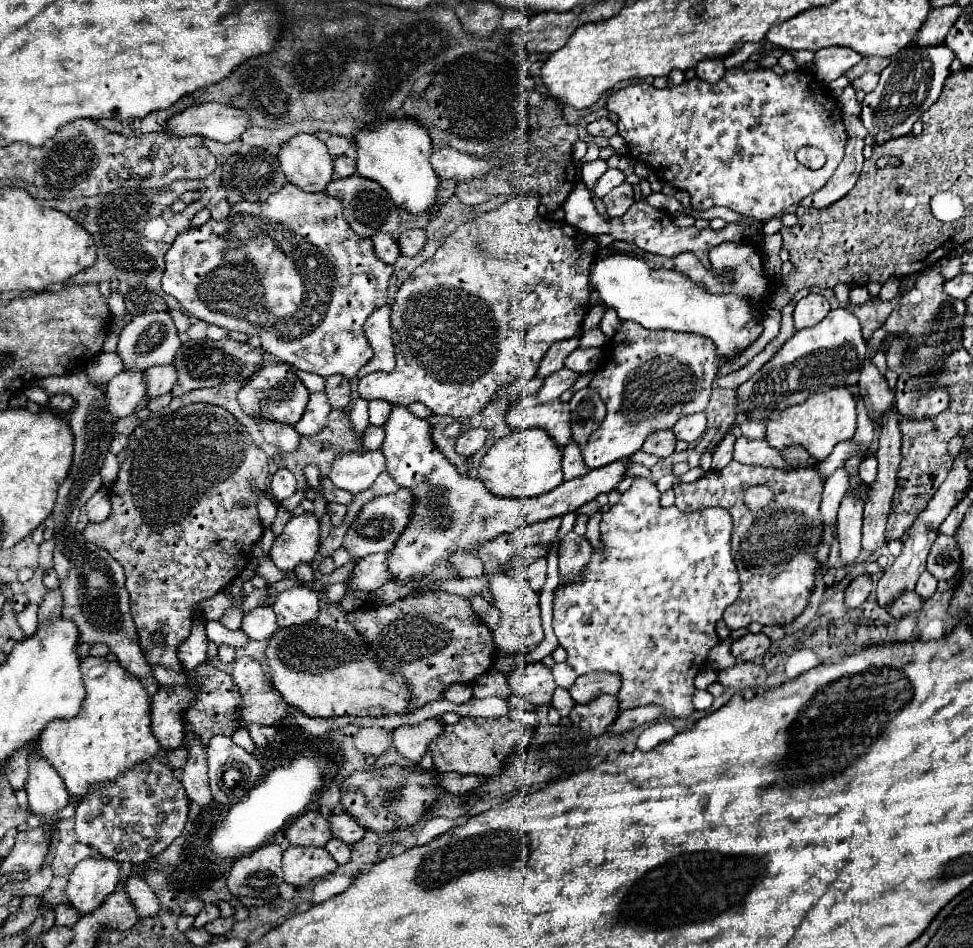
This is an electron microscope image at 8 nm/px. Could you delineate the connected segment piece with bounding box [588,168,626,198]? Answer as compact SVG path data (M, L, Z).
M608 168L608 170L598 178L598 182L594 184L594 188L590 188L588 192L590 192L592 196L602 198L602 196L606 196L613 188L620 186L620 184L624 182L624 178L626 178L626 174L624 174L622 170L612 170L612 168Z

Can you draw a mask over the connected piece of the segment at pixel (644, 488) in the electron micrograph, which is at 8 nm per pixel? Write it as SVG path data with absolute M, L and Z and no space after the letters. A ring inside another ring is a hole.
M636 478L634 484L622 494L620 502L610 506L608 512L604 512L602 522L600 522L600 542L604 548L594 548L590 562L582 568L580 576L576 580L564 580L556 590L554 590L554 634L560 642L560 646L568 652L566 664L576 672L576 674L588 674L594 670L608 670L620 676L620 692L616 694L618 700L618 712L638 708L638 706L658 706L662 708L662 716L666 718L690 718L694 714L694 704L692 696L696 692L694 678L702 670L702 666L708 660L708 652L718 644L718 634L716 634L716 622L722 618L724 610L734 604L740 596L742 584L740 584L740 572L734 564L734 558L730 554L730 540L732 540L732 516L726 508L702 508L696 512L682 512L676 506L664 508L660 504L660 492L656 484L652 484L648 478Z

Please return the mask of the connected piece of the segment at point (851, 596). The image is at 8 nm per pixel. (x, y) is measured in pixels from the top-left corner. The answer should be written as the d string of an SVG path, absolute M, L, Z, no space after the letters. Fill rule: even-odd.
M868 574L864 576L856 576L848 588L846 588L846 596L844 596L844 602L848 608L858 608L862 602L866 602L868 594L872 590L872 580Z

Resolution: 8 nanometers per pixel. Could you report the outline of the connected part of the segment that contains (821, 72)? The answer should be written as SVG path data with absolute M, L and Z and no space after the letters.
M830 46L830 48L820 48L814 52L812 66L816 68L816 78L822 84L828 84L838 76L842 76L846 70L850 70L858 62L860 62L858 52L850 48Z

